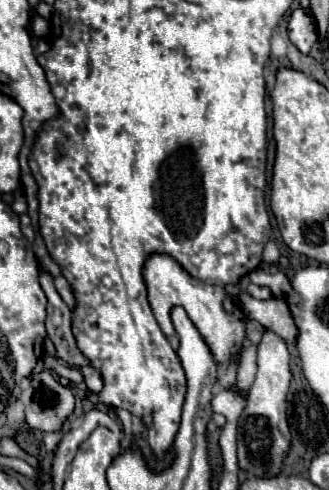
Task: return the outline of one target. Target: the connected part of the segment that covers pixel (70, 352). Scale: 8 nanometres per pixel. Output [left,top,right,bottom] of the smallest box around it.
[39,268,85,366]

